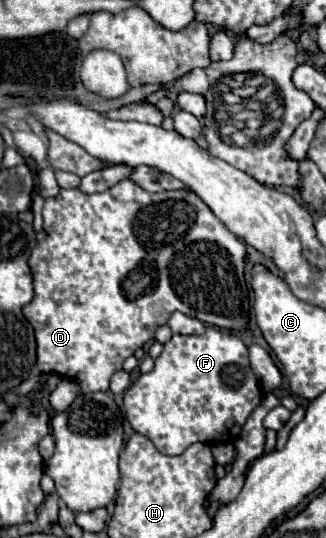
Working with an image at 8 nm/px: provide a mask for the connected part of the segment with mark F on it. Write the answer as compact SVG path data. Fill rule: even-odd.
M208 326L202 336L174 334L162 354L156 358L152 372L142 374L124 394L124 410L134 432L152 440L152 444L168 456L182 454L194 442L236 442L250 412L260 404L262 392L248 362L246 344L230 330Z

